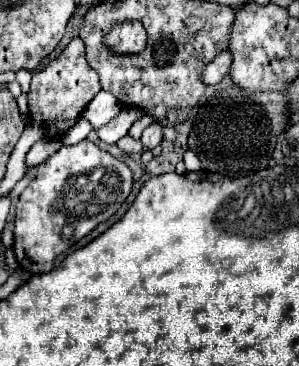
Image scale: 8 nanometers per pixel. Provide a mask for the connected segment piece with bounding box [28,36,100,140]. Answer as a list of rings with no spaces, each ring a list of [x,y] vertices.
[[[76,36],[58,60],[50,60],[46,66],[34,72],[32,86],[28,92],[30,120],[42,122],[46,126],[46,138],[62,138],[78,120],[84,106],[100,92],[98,76],[88,66],[84,56],[84,42]]]

